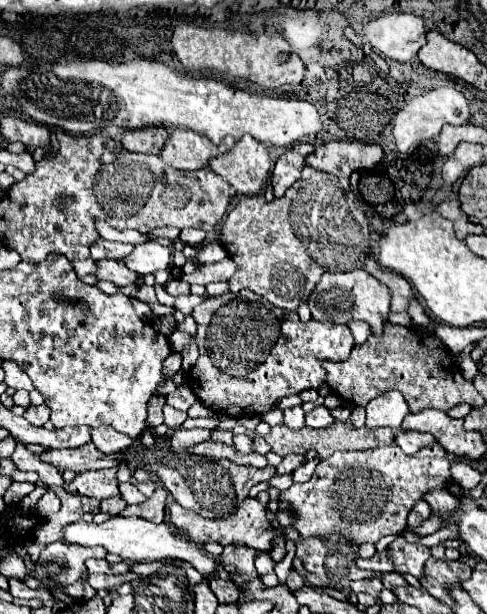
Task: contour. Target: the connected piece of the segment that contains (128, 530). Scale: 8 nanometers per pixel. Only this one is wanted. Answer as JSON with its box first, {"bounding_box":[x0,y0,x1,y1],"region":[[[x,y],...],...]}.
{"bounding_box":[62,515,218,577],"region":[[[116,515],[116,517],[110,517],[108,521],[104,521],[100,525],[94,523],[94,521],[78,519],[78,521],[64,527],[62,541],[64,543],[76,543],[76,545],[88,545],[88,547],[102,545],[106,551],[120,555],[128,563],[160,561],[160,559],[184,559],[184,561],[190,561],[204,577],[212,575],[212,571],[216,571],[216,567],[218,567],[218,561],[214,557],[206,555],[204,549],[196,547],[186,537],[172,533],[172,529],[166,523],[156,525],[156,523],[150,523],[150,521],[140,519],[140,517]]]}

